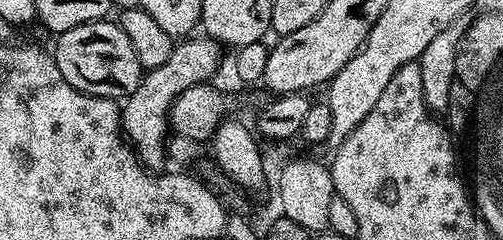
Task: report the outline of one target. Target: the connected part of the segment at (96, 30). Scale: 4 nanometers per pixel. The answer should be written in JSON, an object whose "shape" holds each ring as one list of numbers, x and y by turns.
{"shape":[[115,21,87,22,78,28,70,28,62,32,55,42,54,57,62,76,72,87,81,90,83,94,123,100,130,96,130,92,134,92,134,88,138,88,142,77,140,61,134,52,134,44,130,44,130,36,126,36,126,32,122,32,122,28]]}

